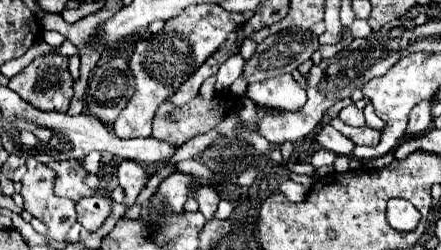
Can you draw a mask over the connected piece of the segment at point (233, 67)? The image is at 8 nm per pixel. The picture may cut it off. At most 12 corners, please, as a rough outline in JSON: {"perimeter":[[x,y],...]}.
{"perimeter":[[237,53],[219,67],[215,95],[229,91],[245,59]]}

